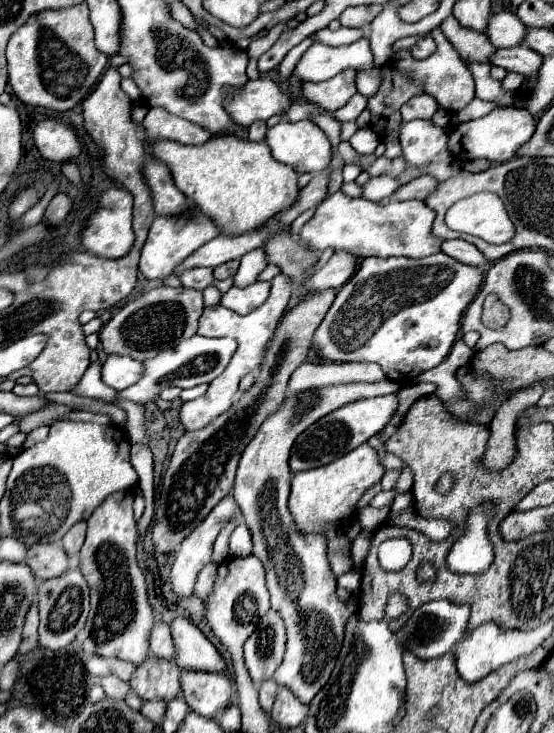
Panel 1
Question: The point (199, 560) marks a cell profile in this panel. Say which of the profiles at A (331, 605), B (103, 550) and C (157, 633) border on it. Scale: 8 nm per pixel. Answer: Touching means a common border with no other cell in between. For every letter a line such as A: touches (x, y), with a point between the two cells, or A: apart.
A: touches (236, 503)
B: apart
C: apart

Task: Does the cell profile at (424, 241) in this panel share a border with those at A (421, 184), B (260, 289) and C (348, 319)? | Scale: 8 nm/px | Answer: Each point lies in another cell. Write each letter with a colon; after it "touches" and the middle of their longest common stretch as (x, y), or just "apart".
A: touches (407, 199)
B: apart
C: touches (401, 255)

